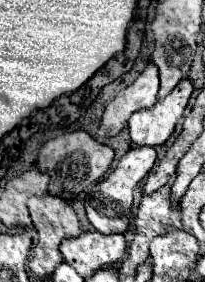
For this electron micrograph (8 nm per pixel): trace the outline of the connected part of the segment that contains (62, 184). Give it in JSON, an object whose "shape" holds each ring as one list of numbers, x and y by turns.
{"shape":[[72,131,72,133,64,133,56,139,50,139,42,145,40,153,38,153,38,161,36,165,42,171,50,173,50,185,48,185,48,193,52,195,60,195,64,199,74,199,78,193,82,193,88,185,92,185,94,181,102,179,104,173,108,171,110,163,114,159,114,149,108,145,98,143,90,133,86,131]]}

